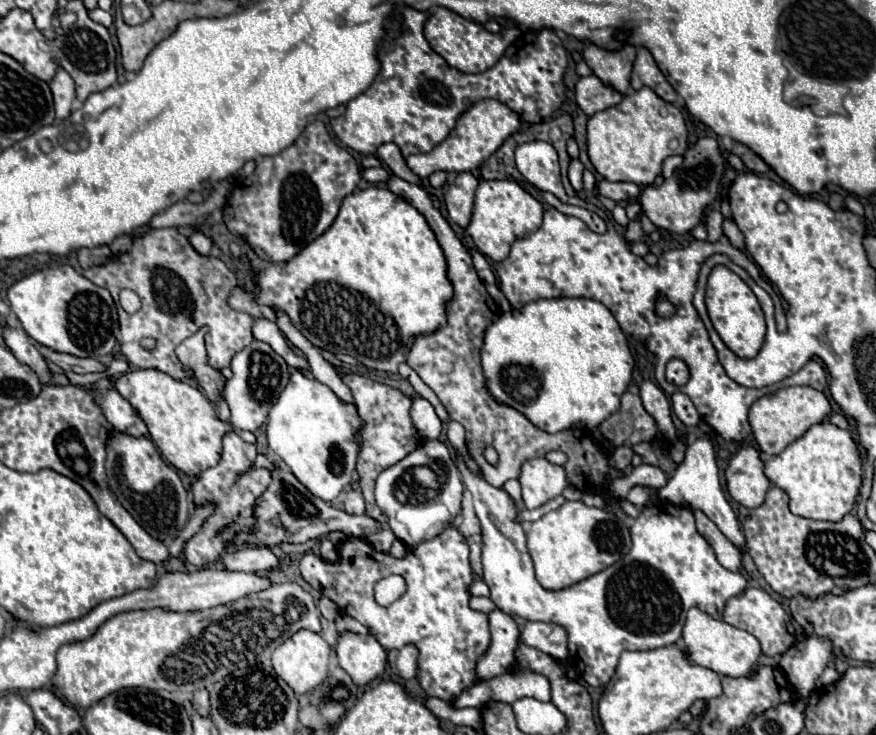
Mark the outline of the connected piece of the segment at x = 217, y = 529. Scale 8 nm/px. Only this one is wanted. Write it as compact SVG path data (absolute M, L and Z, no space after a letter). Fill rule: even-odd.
M229 432L223 438L223 456L221 456L219 464L201 472L195 478L195 482L193 482L195 506L201 506L205 502L215 502L217 508L207 518L201 532L197 532L191 540L187 540L183 552L185 552L185 558L189 564L193 564L197 568L205 568L209 564L215 564L225 550L223 540L229 540L237 530L253 528L253 502L257 496L261 496L261 492L271 482L269 470L263 470L263 468L261 470L249 470L255 456L257 456L255 444L247 444L235 432ZM241 472L243 472L243 476L239 476Z

